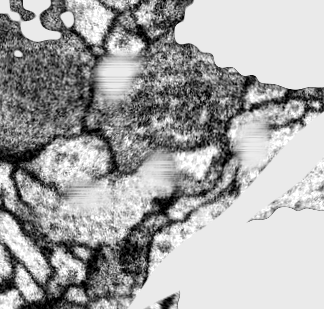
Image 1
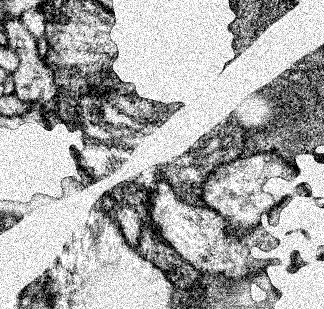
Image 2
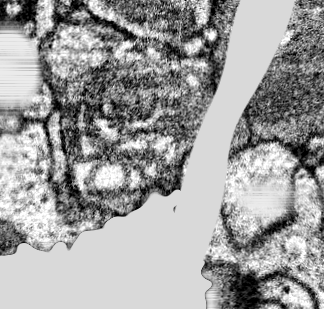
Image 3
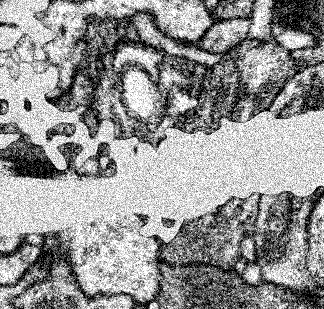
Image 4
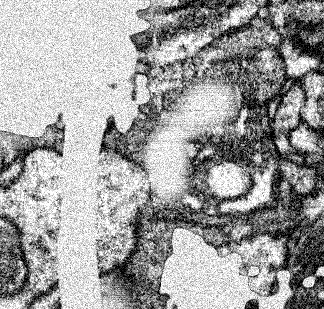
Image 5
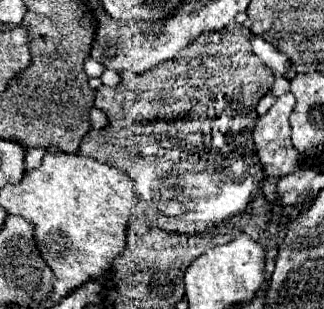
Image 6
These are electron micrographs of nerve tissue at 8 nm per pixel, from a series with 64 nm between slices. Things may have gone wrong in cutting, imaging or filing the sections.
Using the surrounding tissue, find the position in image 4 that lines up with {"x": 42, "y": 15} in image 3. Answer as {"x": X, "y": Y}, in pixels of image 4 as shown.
{"x": 304, "y": 41}

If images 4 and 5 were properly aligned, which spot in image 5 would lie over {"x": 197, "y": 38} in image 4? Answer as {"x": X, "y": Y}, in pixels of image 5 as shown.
{"x": 285, "y": 128}

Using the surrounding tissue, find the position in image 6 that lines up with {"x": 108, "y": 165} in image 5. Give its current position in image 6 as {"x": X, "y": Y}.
{"x": 91, "y": 167}

